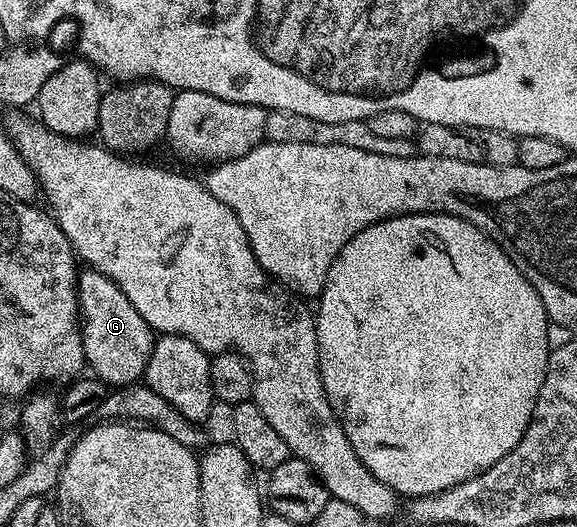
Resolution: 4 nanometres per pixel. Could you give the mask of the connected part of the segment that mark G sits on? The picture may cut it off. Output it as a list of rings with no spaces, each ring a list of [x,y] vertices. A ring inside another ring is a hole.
[[[85,270],[77,278],[77,302],[81,314],[81,337],[85,351],[85,363],[91,369],[92,375],[110,386],[124,386],[138,383],[145,375],[145,367],[153,353],[155,333],[147,322],[143,322],[143,314],[127,302],[127,294],[111,278],[101,272]]]

